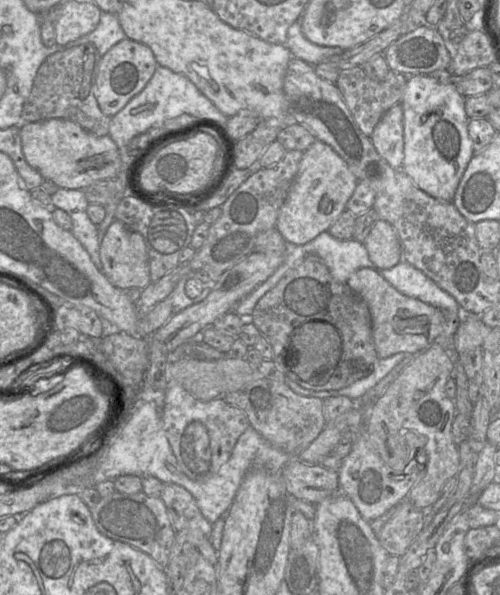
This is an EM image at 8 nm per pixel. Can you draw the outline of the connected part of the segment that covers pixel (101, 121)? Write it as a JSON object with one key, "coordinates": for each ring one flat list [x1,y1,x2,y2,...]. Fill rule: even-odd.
{"coordinates":[[91,43,56,52,47,57,37,70,31,93,23,105,21,123,52,118,67,119,79,124,84,130,96,136,108,135,112,117,103,114,95,98,96,77,101,57],[91,67,93,67,93,72,90,92,85,99,80,99,79,89,83,73]]}

